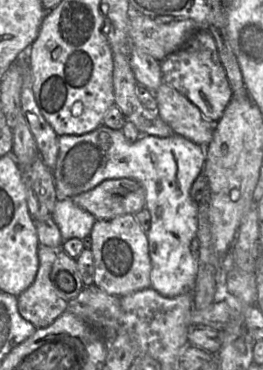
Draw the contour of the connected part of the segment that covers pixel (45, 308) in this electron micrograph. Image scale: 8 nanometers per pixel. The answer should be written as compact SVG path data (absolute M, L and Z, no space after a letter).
M39 244L39 268L33 283L17 296L20 315L36 328L52 324L66 312L68 302L60 297L50 279L58 250Z

